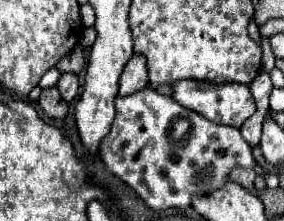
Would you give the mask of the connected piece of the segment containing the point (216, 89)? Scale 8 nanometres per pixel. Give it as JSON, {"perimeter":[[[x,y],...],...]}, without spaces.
{"perimeter":[[[182,79],[172,85],[172,97],[186,109],[198,111],[206,119],[212,119],[222,125],[232,125],[240,127],[254,111],[254,99],[248,89],[248,85],[242,83],[226,83],[226,85],[216,85],[216,83],[206,83],[206,81],[194,81],[194,79]]]}

